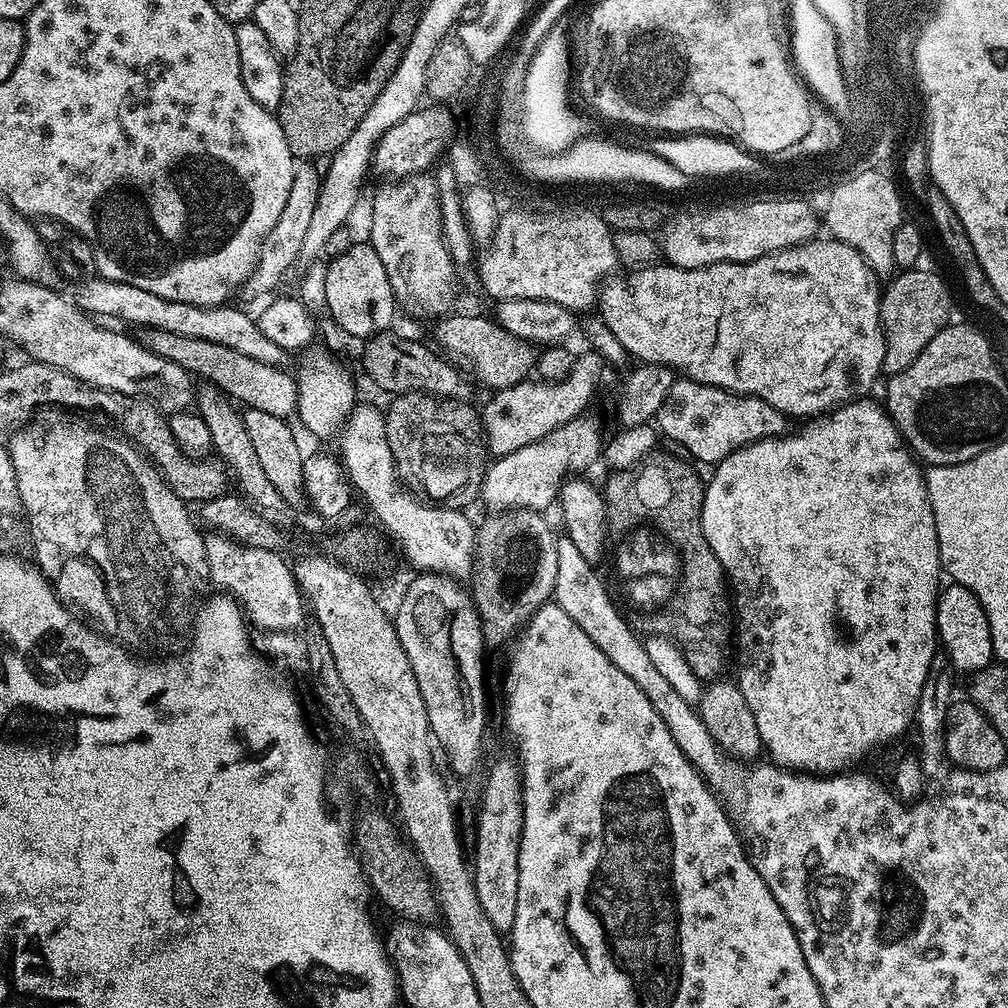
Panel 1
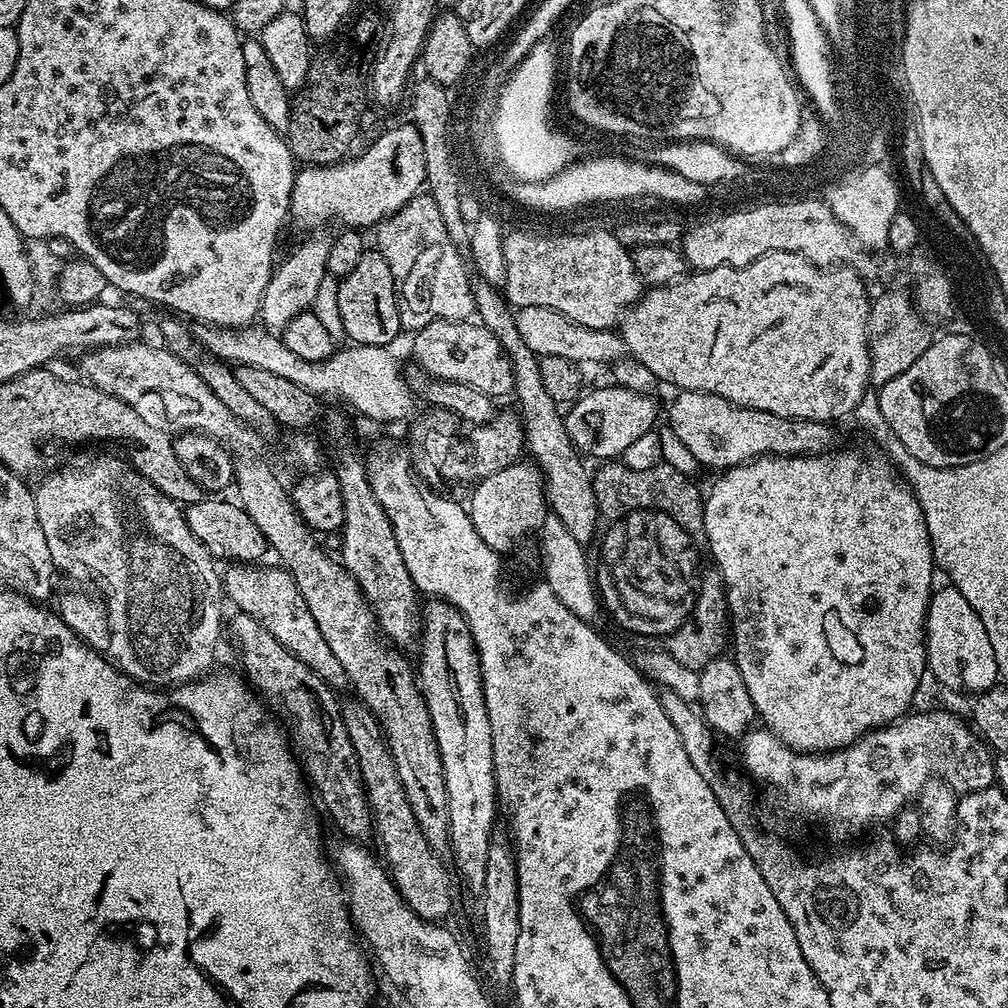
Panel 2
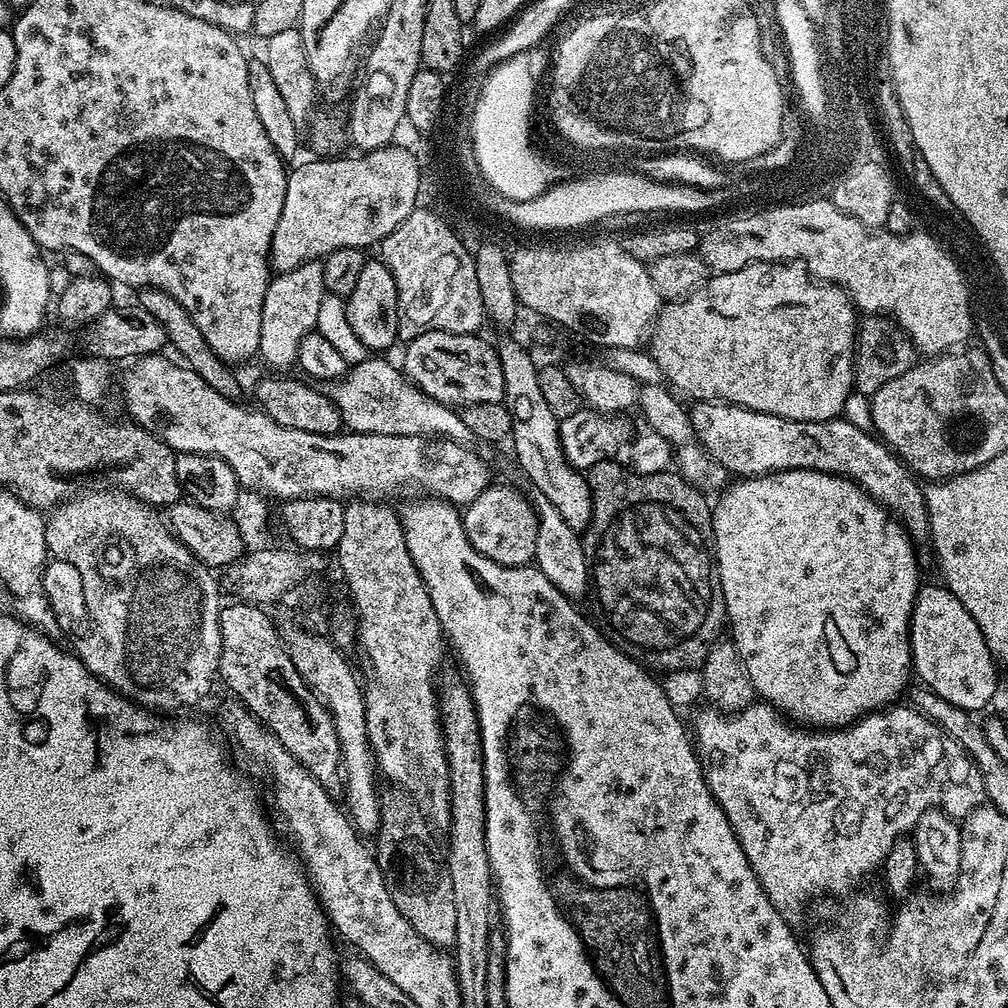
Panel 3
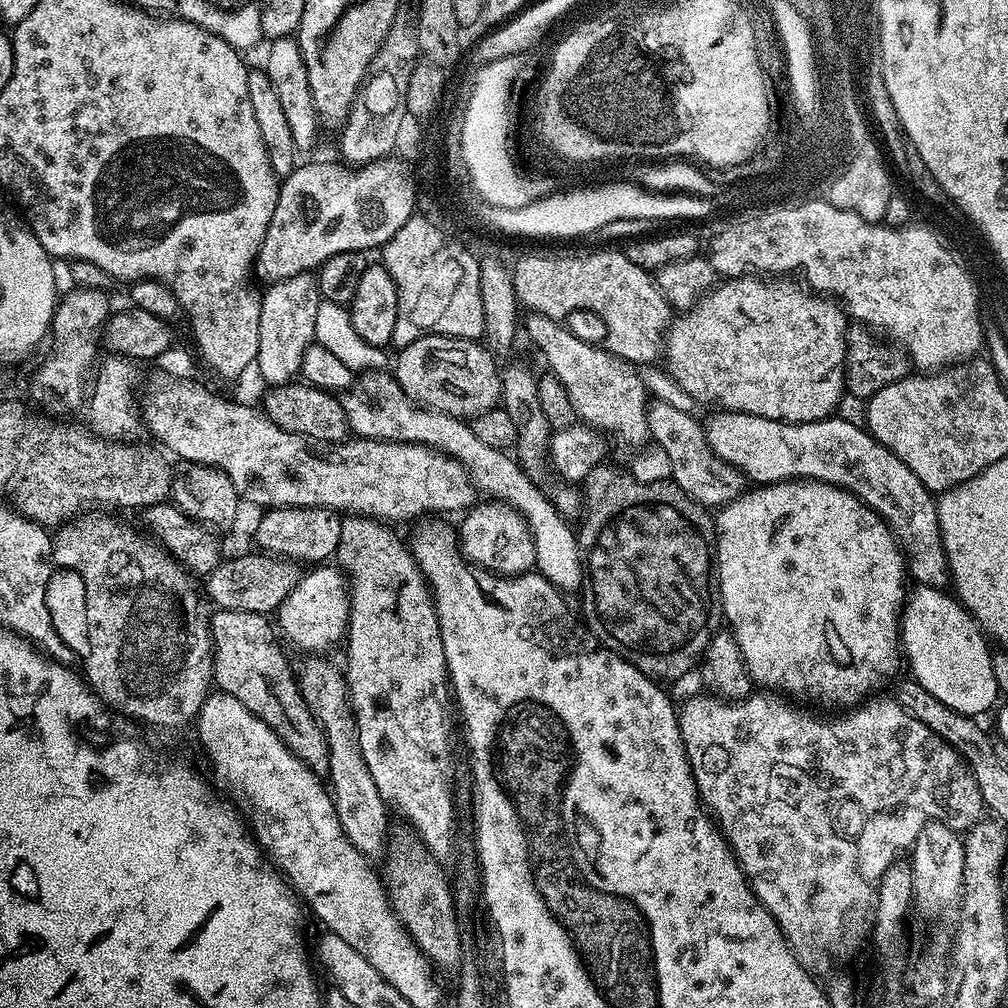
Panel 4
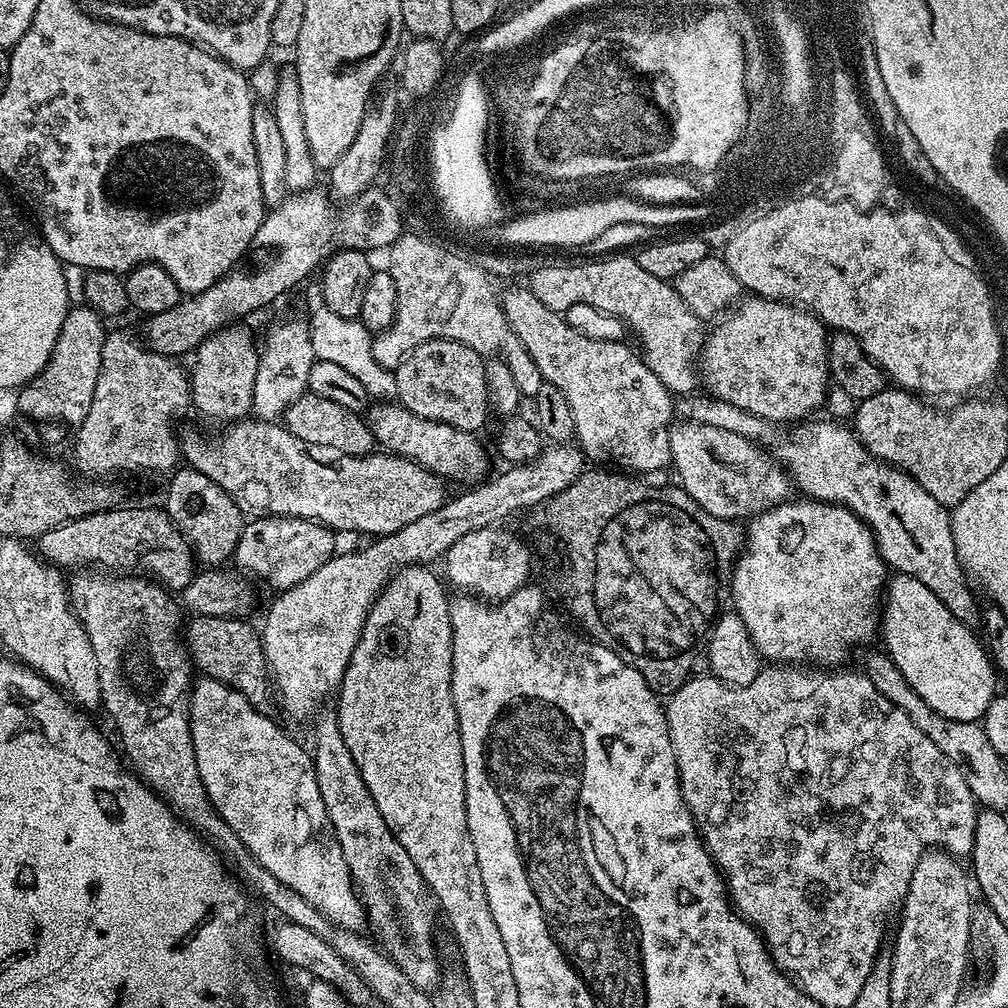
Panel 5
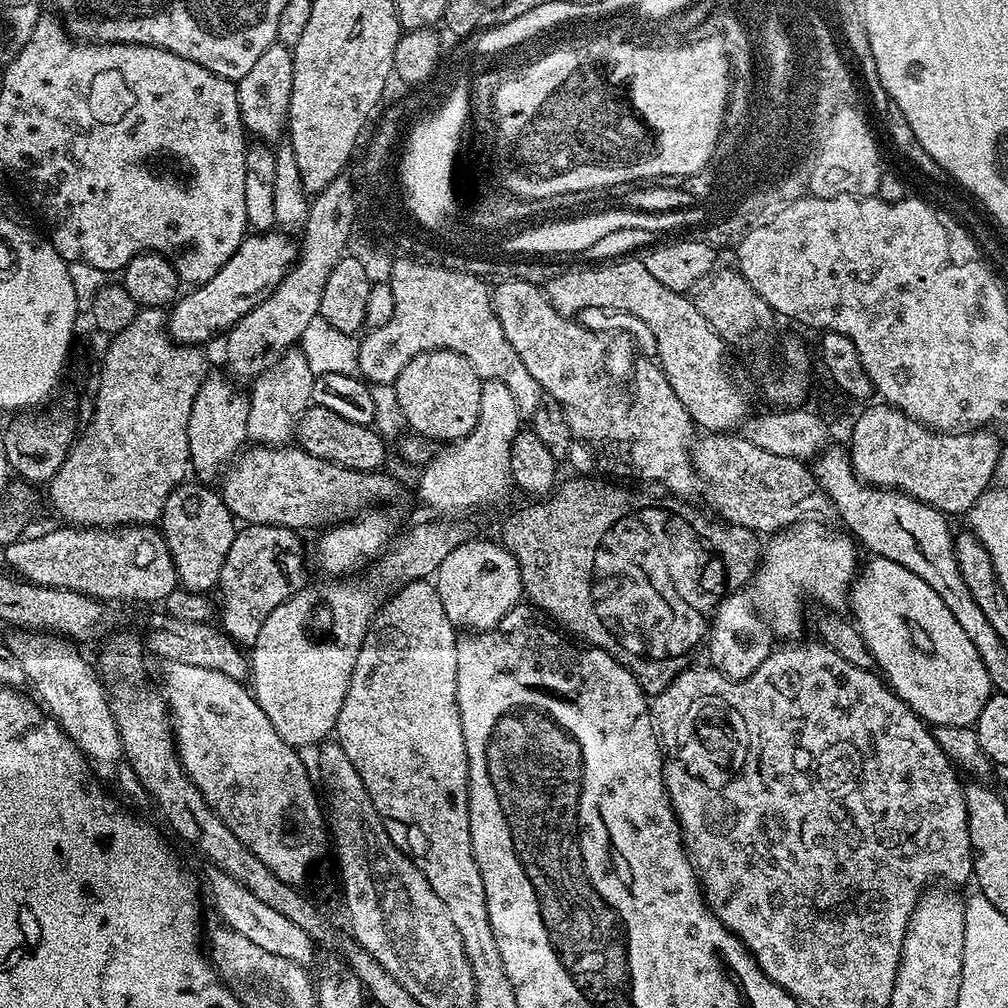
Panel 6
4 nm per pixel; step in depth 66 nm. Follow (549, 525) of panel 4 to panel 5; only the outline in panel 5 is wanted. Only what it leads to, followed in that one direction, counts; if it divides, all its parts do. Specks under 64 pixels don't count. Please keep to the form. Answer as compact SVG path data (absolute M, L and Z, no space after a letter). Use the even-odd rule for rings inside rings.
M399 402L373 403L367 409L366 419L372 430L373 441L383 451L394 456L404 456L423 468L429 468L441 478L464 472L466 477L476 482L483 477L480 475L488 468L484 448L476 441L477 437L473 433L463 432L449 424L439 424L437 420L422 418Z

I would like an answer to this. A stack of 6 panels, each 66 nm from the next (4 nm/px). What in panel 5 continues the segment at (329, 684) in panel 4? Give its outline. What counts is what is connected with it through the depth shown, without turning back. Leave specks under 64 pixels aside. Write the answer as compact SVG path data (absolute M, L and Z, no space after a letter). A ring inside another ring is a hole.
M335 715L323 716L315 721L316 737L311 744L318 790L322 790L326 814L330 814L338 846L342 846L346 866L360 893L370 928L372 924L371 935L414 986L425 990L435 989L442 973L442 965L436 961L436 944L432 941L436 916L438 920L437 905L410 854L406 854L406 850L394 838L382 814L378 814L378 806L374 806L374 798L370 798L370 790L366 790L366 782L362 782L362 774L358 774L358 766L354 766L354 758L350 758L346 738L342 738Z

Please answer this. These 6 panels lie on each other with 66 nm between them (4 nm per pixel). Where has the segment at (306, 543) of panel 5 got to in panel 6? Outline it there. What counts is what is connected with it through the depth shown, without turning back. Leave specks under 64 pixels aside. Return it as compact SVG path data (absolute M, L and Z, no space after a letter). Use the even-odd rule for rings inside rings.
M249 524L237 531L234 546L230 546L226 562L222 562L222 574L218 585L220 600L224 603L224 609L220 608L218 612L218 624L237 644L252 645L258 638L258 630L262 630L262 622L270 618L270 610L282 606L282 602L286 602L296 592L305 591L304 579L307 578L308 572L304 569L304 548L296 536L299 536L297 529L273 524Z

